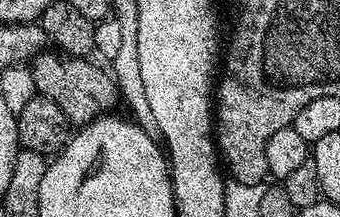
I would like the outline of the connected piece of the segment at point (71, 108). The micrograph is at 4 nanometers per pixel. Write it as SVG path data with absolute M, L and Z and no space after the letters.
M53 52L36 55L29 69L33 76L36 95L53 100L53 104L57 104L61 112L65 112L72 127L88 126L94 118L104 117L110 111L107 109L115 101L120 101L119 87L106 69L103 71L101 67L94 66L87 58L57 57L59 56Z

